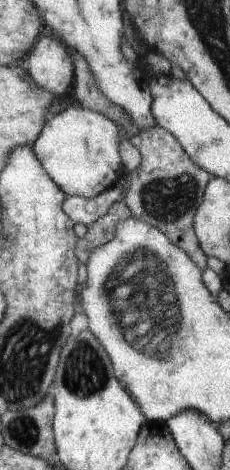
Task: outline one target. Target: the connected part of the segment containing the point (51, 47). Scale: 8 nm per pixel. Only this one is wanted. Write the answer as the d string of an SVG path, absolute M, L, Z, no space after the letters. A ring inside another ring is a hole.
M44 32L32 51L16 65L24 68L38 86L55 97L54 104L66 94L75 79L71 53L50 32Z

